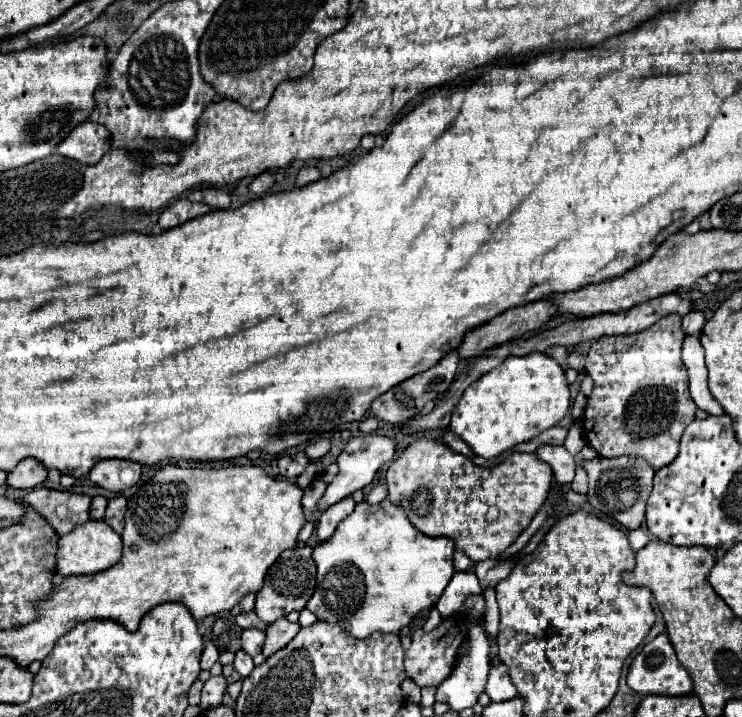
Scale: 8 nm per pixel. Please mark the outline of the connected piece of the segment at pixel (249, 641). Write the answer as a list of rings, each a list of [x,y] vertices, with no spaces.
[[[248,628],[242,632],[242,650],[250,656],[256,656],[262,652],[264,646],[264,638],[266,632],[264,630],[256,630],[256,628]]]

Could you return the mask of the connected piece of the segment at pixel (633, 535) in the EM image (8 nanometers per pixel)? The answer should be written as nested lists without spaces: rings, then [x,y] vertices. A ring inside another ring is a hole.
[[[638,528],[636,530],[629,530],[627,532],[627,536],[628,541],[630,542],[630,546],[634,550],[639,550],[643,548],[649,541],[649,535],[641,528]]]

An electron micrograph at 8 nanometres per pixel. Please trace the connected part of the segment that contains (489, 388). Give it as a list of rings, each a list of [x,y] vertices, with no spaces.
[[[546,354],[508,356],[498,368],[472,382],[456,404],[450,430],[458,434],[476,456],[496,458],[520,442],[556,426],[570,410],[570,390],[564,370]]]

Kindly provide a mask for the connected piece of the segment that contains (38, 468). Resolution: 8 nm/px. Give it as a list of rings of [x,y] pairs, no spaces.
[[[26,458],[12,472],[8,472],[8,486],[30,490],[40,486],[46,480],[46,474],[48,470],[38,460]]]

